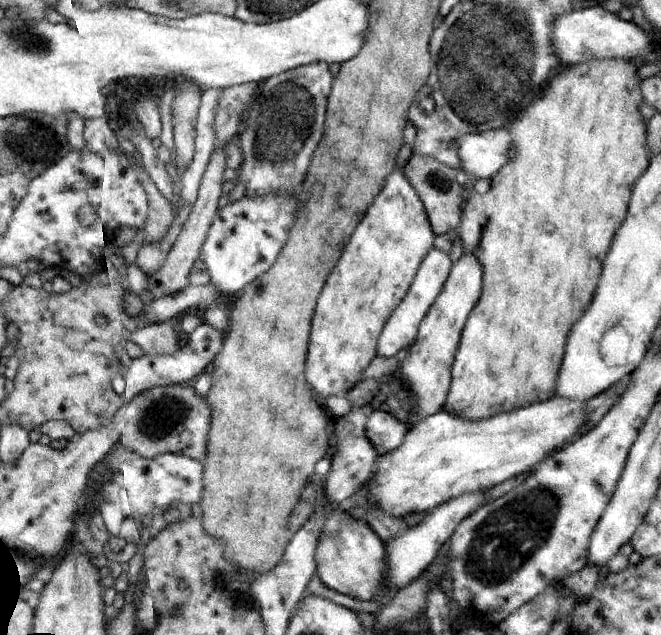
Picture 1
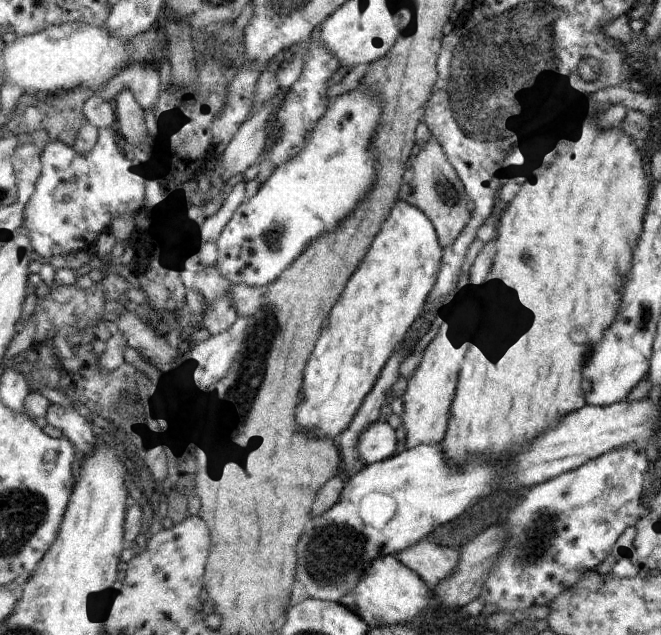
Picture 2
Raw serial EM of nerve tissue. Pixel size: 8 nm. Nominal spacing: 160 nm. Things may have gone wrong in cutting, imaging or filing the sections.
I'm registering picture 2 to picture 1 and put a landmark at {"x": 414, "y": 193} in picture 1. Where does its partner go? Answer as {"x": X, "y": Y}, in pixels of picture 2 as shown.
{"x": 416, "y": 206}

